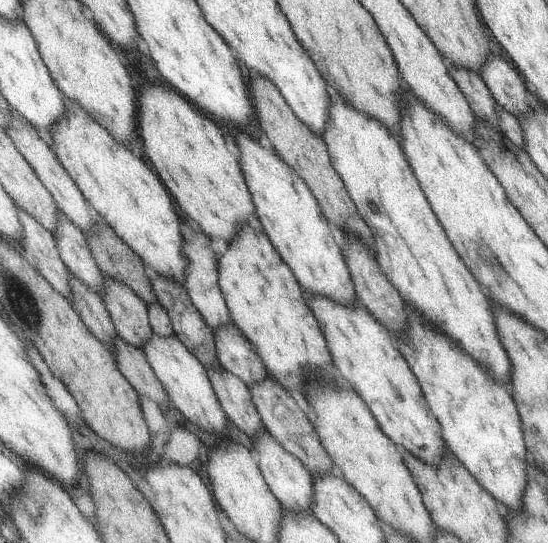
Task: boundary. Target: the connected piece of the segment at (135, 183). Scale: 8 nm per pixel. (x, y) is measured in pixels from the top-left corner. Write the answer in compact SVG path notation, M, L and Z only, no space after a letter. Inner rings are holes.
M67 101L66 111L63 121L59 121L51 129L51 150L55 153L59 163L75 181L75 185L87 202L97 211L99 219L107 223L113 233L141 259L148 272L163 277L163 279L175 281L177 285L183 285L187 265L189 265L187 255L183 251L186 232L185 226L175 212L169 191L145 158L137 157L128 146L117 143L83 109L77 107L75 103Z

